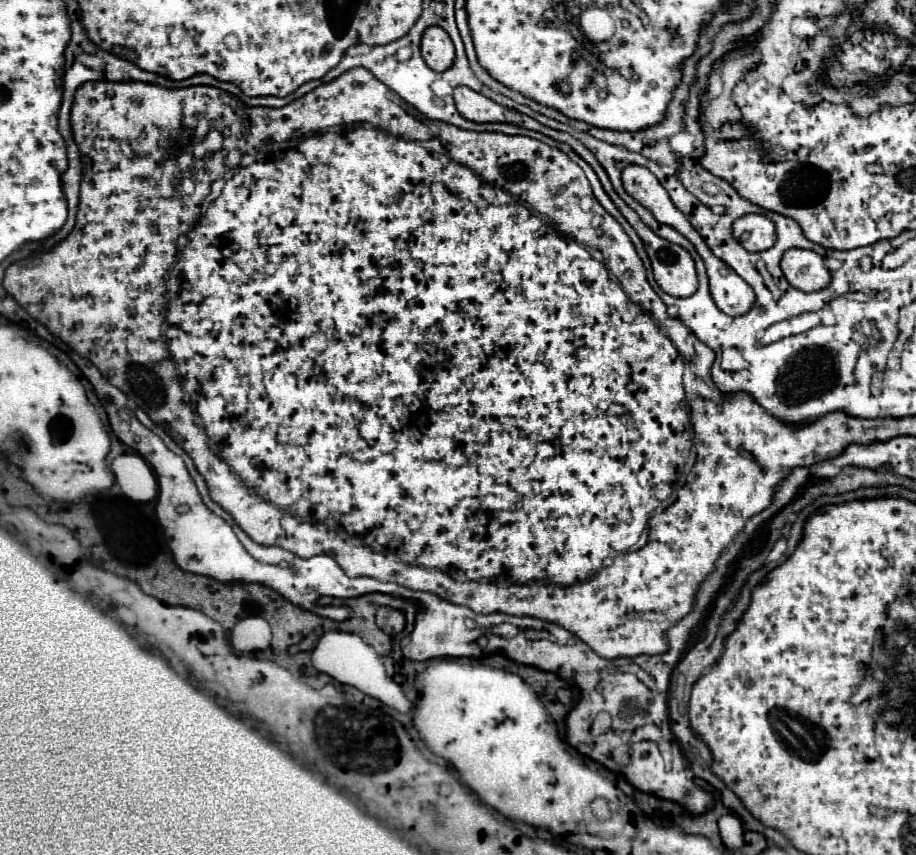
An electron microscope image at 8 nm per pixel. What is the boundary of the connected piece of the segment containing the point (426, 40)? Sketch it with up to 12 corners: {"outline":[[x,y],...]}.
{"outline":[[431,25],[421,37],[421,55],[433,71],[455,59],[451,37]]}

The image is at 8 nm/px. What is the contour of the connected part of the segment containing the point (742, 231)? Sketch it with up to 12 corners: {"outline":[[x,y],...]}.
{"outline":[[743,215],[733,223],[747,251],[775,245],[775,223],[765,215]]}

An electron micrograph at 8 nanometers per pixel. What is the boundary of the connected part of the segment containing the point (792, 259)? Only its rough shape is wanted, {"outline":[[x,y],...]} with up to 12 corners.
{"outline":[[789,249],[781,269],[801,291],[831,283],[825,259],[809,249]]}

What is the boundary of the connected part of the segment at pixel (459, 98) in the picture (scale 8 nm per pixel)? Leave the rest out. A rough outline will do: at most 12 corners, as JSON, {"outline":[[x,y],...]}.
{"outline":[[455,87],[457,111],[477,123],[505,121],[503,107]]}

